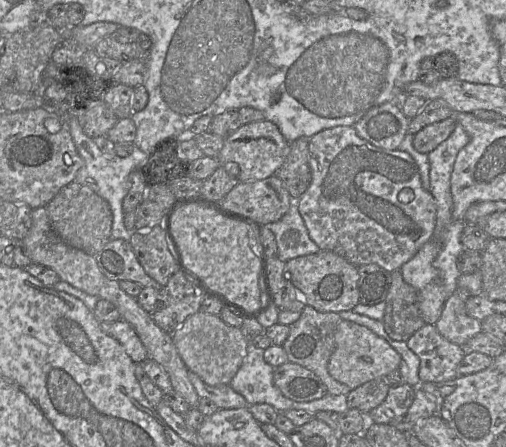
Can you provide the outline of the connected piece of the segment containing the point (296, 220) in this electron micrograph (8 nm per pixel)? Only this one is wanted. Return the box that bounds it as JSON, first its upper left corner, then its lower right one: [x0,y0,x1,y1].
[264,200,321,262]

